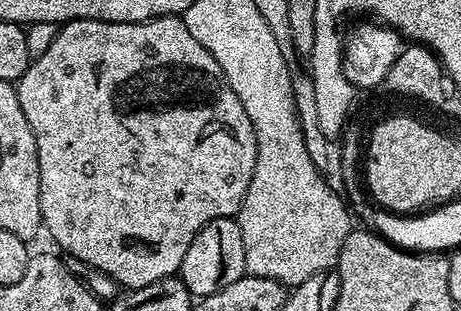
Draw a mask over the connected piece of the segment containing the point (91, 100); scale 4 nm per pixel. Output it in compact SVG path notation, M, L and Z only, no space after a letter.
M182 16L154 17L151 21L142 21L141 23L109 23L108 21L98 21L97 19L81 19L80 21L69 21L60 24L57 39L53 39L52 45L45 50L45 55L32 60L31 65L25 71L25 75L17 82L17 88L21 111L25 111L25 119L29 119L29 127L33 131L35 142L37 143L39 206L43 216L42 228L45 230L45 233L48 233L64 249L62 252L68 258L75 258L91 269L107 273L115 280L119 287L140 289L149 283L157 283L157 279L174 277L178 274L181 263L185 259L185 251L189 251L189 243L193 243L193 239L201 231L201 227L205 227L205 223L209 223L213 219L221 219L222 217L235 217L238 214L241 203L245 199L245 191L249 191L249 179L253 179L253 167L257 159L257 143L255 142L253 123L249 123L249 115L245 115L245 107L241 107L241 99L237 99L237 95L233 95L233 87L229 87L229 83L225 79L217 59L213 59L213 55L209 55L209 51L205 47L201 47L201 43L197 43L197 39L193 39L193 35L189 35L189 27L185 27Z

